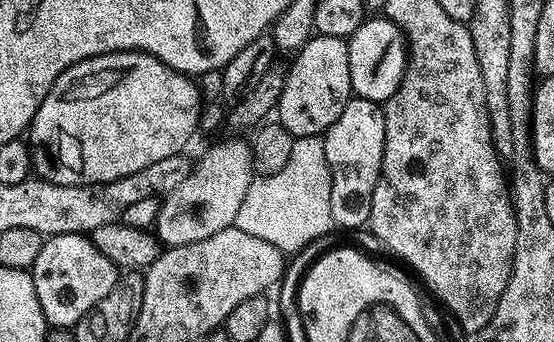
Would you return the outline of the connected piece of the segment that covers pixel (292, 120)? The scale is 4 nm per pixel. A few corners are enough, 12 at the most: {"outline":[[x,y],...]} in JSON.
{"outline":[[313,35],[286,70],[278,124],[322,135],[353,96],[347,41]]}

